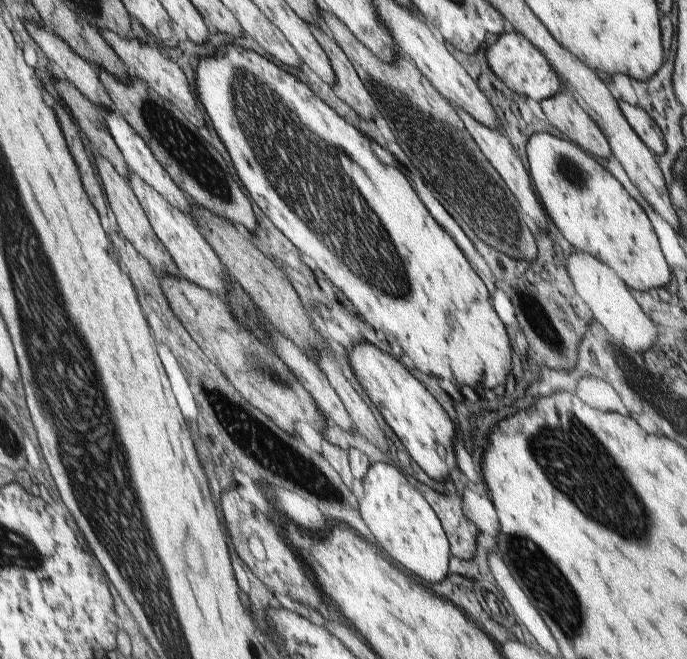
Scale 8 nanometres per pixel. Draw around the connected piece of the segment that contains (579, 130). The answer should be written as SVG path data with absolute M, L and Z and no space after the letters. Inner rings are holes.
M561 90L554 96L544 99L541 107L550 124L558 128L562 136L582 147L582 150L602 160L613 156L612 147L605 133L573 95Z

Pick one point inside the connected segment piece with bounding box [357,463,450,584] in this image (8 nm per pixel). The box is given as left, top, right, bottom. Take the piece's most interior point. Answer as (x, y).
(400, 519)

